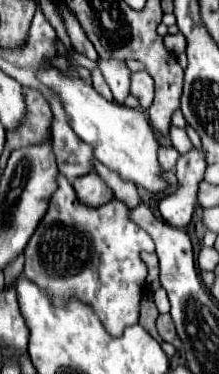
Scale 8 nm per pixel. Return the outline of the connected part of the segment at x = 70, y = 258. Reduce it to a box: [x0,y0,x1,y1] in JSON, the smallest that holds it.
[25,174,155,336]

